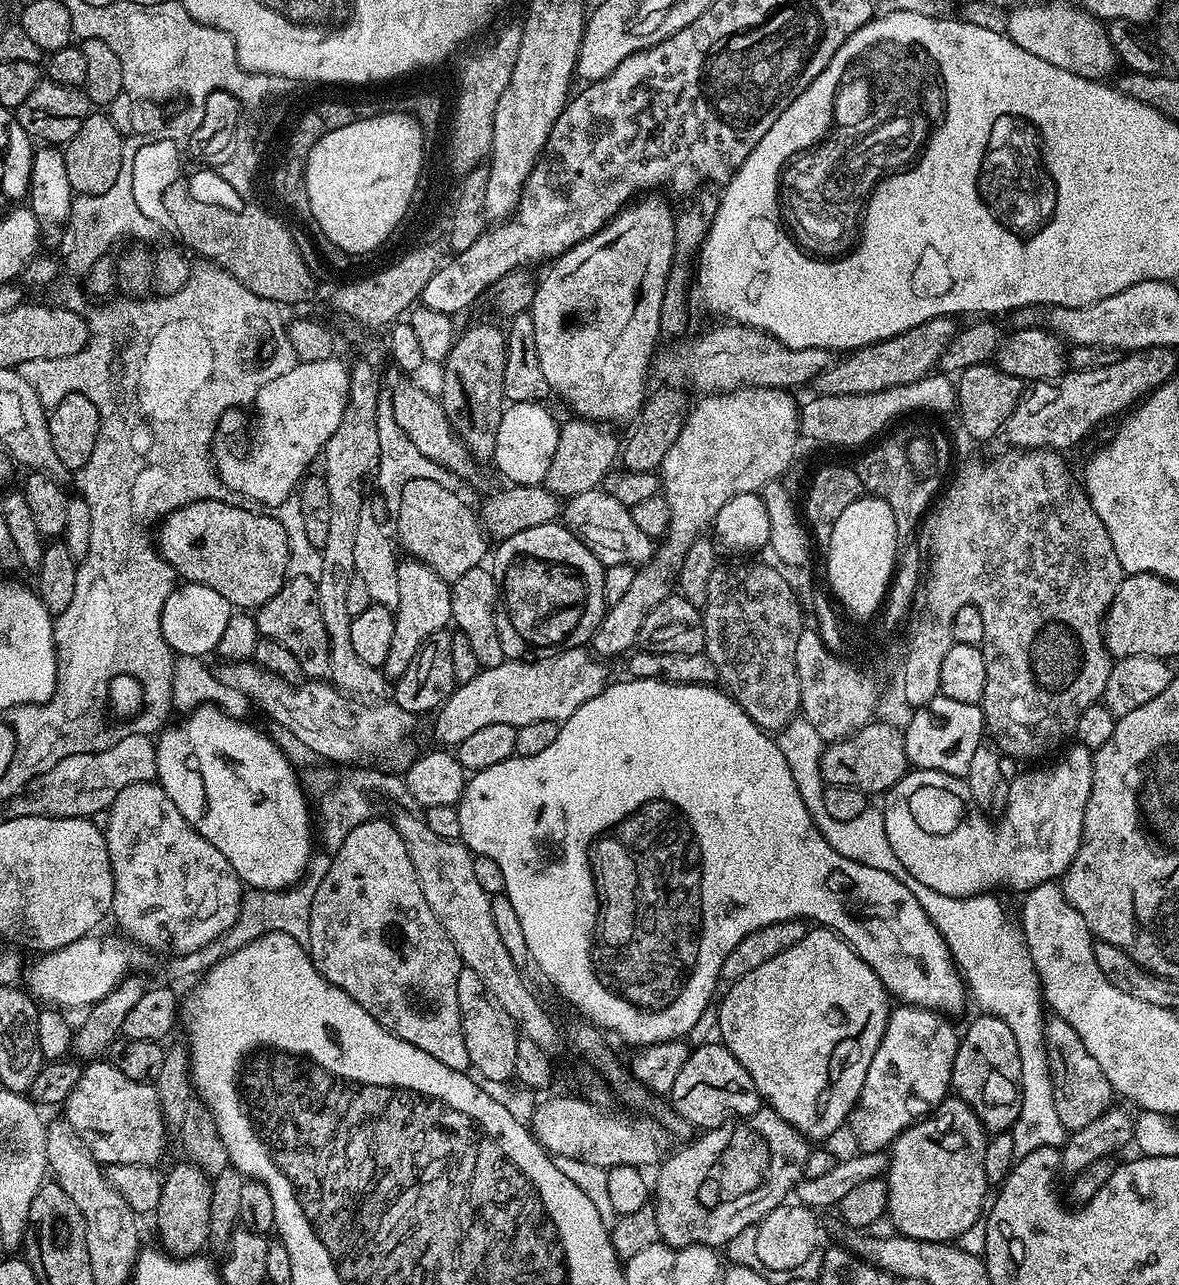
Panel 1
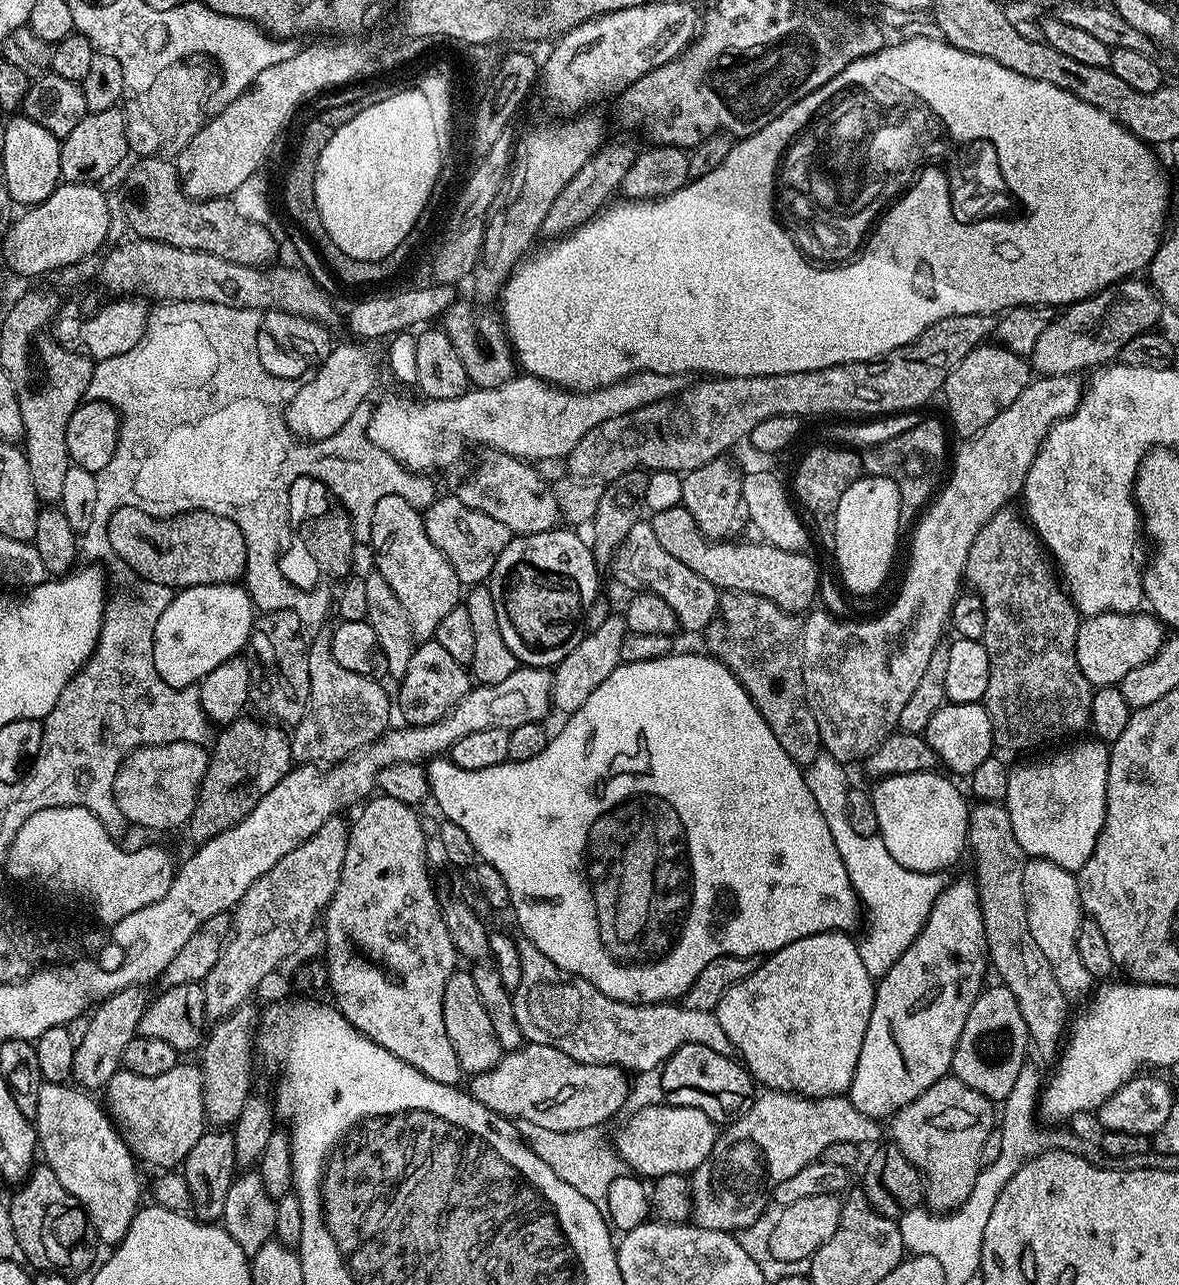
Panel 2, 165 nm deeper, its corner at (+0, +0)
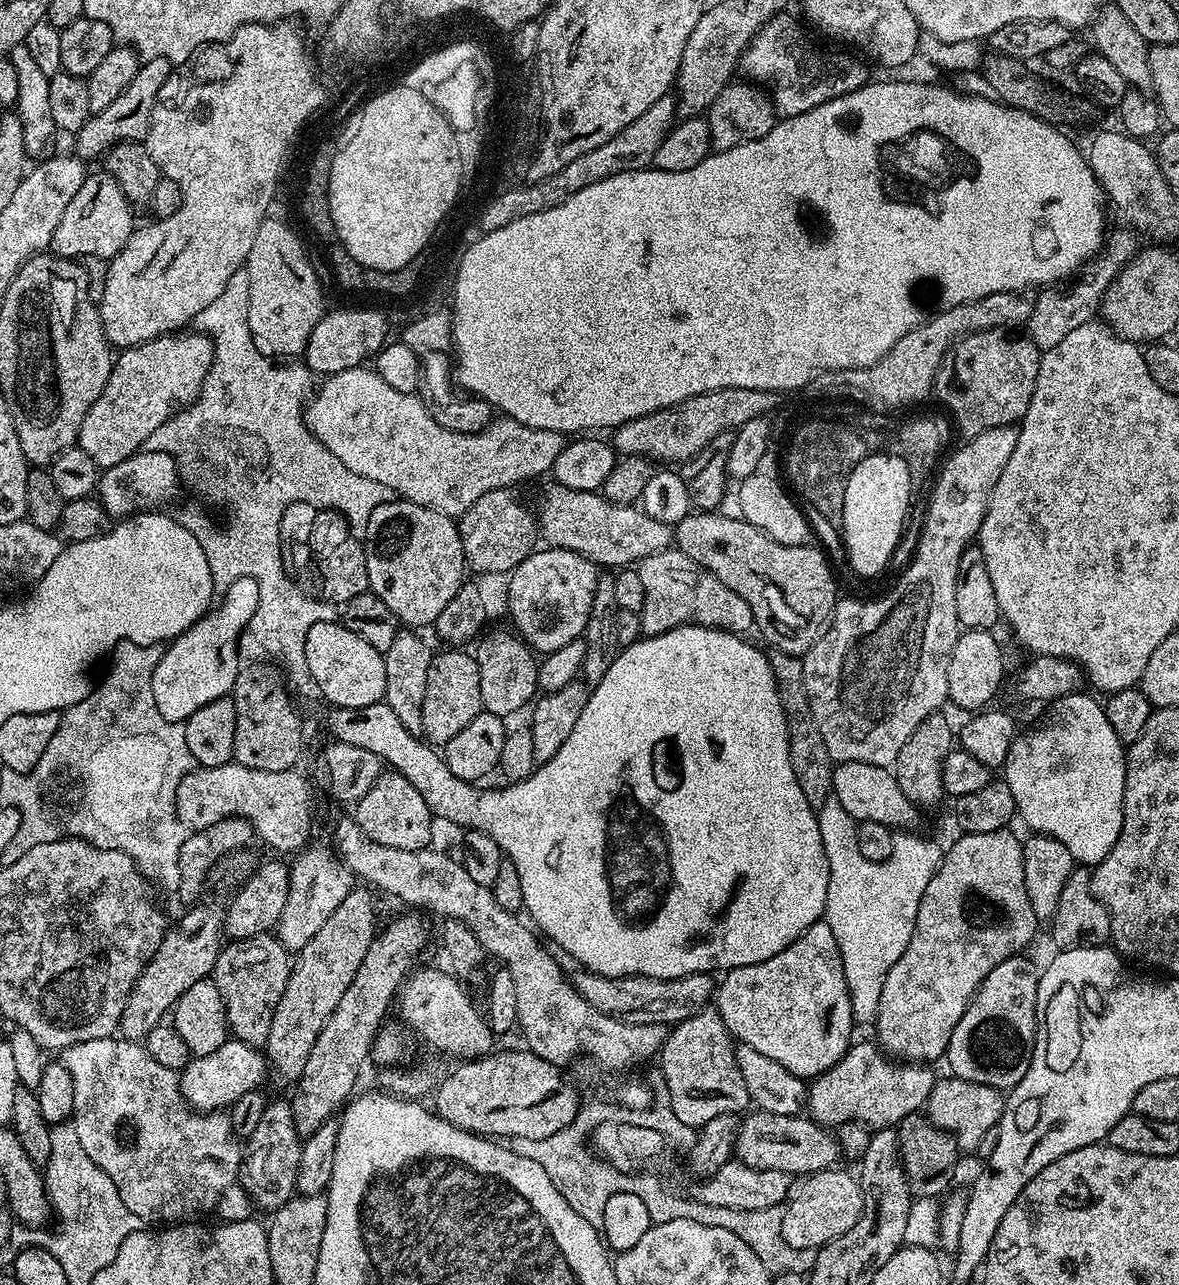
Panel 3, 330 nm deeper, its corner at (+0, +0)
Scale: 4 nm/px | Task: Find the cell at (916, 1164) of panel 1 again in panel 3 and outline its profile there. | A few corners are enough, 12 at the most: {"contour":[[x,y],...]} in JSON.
{"contour":[[953,1075],[937,1079],[927,1119],[975,1153],[999,1125],[1005,1093]]}

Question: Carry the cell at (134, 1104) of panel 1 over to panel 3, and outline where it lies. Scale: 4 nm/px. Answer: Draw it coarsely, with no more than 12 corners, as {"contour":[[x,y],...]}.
{"contour":[[230,1038],[179,1073],[188,1107],[215,1112],[255,1092],[266,1056]]}

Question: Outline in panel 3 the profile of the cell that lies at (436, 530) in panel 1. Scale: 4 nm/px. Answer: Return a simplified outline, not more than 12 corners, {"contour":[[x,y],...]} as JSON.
{"contour":[[512,488],[458,517],[471,571],[510,574],[537,547]]}

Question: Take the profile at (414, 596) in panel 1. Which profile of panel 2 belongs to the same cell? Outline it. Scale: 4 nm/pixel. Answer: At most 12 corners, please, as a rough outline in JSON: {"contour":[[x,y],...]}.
{"contour":[[403,496],[374,510],[374,568],[416,642],[461,603],[454,566]]}

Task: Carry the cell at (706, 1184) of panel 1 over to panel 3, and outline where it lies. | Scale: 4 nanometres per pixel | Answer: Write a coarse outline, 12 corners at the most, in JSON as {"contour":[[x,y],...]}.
{"contour":[[871,1039],[807,1085],[817,1124],[896,1128],[937,1073]]}

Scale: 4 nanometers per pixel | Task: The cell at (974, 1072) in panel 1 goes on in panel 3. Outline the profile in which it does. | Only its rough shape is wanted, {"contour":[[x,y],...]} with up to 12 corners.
{"contour":[[998,962],[962,1014],[951,1075],[1010,1090],[1036,1041],[1040,972]]}

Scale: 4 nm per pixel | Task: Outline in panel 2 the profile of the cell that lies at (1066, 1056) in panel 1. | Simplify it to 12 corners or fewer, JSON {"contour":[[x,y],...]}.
{"contour":[[1003,803],[971,805],[991,967],[1031,1051],[1055,1061],[1070,1011],[1038,950],[1026,857]]}

